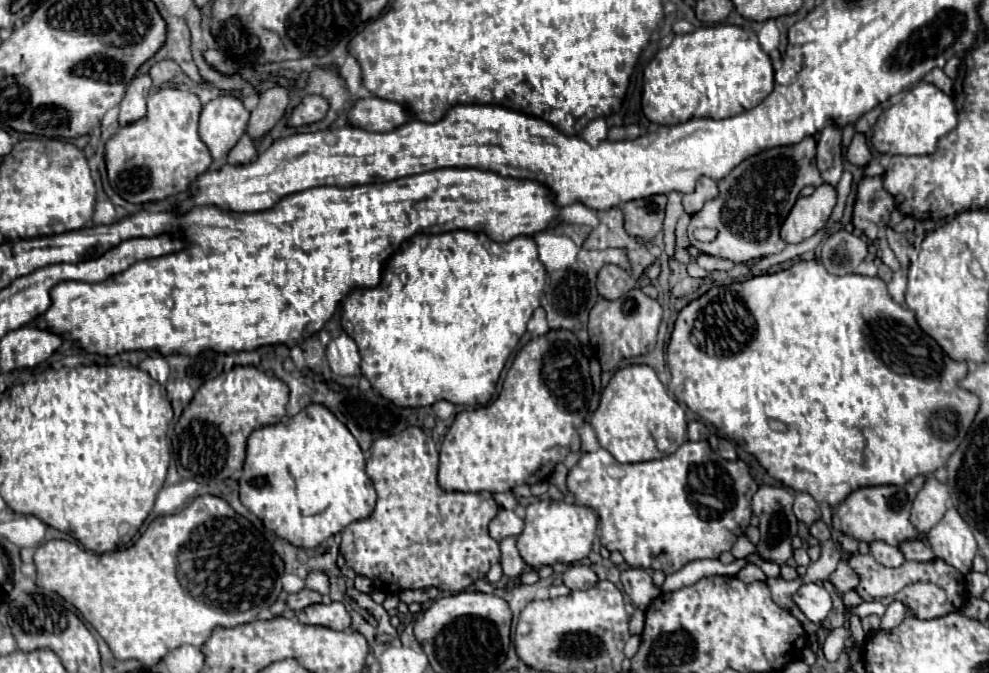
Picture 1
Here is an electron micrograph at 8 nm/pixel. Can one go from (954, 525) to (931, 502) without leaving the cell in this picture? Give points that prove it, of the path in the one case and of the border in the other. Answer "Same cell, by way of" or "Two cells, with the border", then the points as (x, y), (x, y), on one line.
Two cells, with the border (924, 538), (926, 534), (933, 527), (935, 527), (937, 523), (939, 523), (939, 521), (943, 518), (943, 515), (945, 515), (950, 506)

